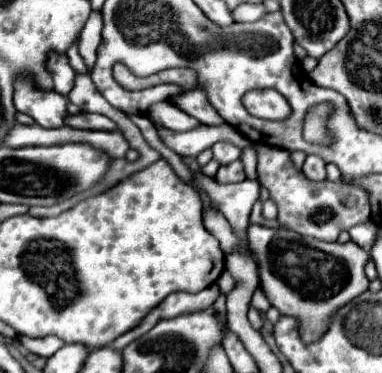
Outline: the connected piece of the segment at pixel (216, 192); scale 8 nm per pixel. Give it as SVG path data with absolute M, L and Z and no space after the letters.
M196 173L194 183L210 195L212 203L228 219L228 223L232 225L236 235L246 241L246 229L250 225L250 211L252 211L252 205L260 197L260 181L244 179L240 183L220 185L214 179L198 177L198 173Z

